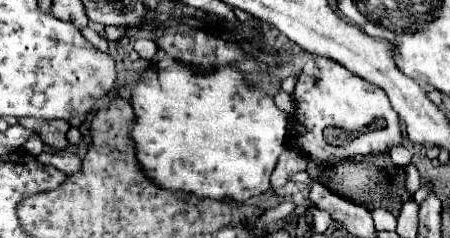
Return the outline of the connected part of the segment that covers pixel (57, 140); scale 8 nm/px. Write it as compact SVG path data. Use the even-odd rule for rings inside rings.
M19 118L17 120L23 128L33 130L39 134L39 138L43 140L43 144L55 148L55 150L63 150L67 146L65 140L65 132L69 130L69 124L65 120L51 120L51 122L41 122L41 120L31 120L31 118Z

